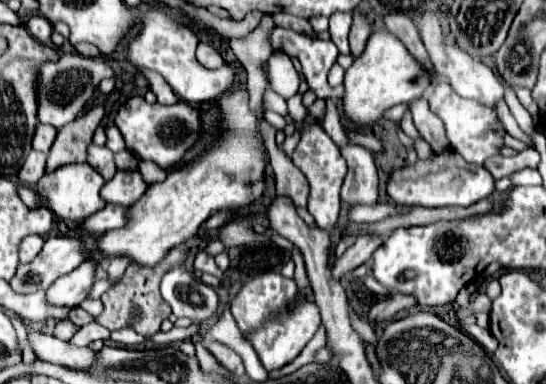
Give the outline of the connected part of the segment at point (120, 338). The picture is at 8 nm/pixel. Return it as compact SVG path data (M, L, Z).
M120 328L120 330L114 330L112 336L110 336L114 342L118 342L120 346L136 346L136 344L146 344L148 338L140 336L138 332L134 332L132 328Z

